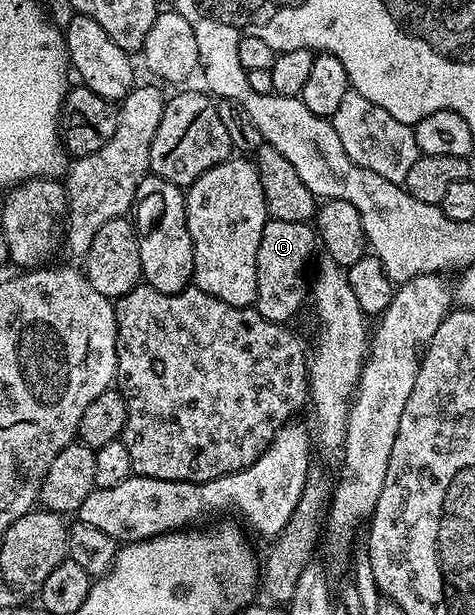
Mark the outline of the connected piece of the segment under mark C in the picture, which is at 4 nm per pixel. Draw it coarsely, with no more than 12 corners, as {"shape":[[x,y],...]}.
{"shape":[[268,218],[257,245],[265,321],[290,324],[308,302],[317,231]]}

